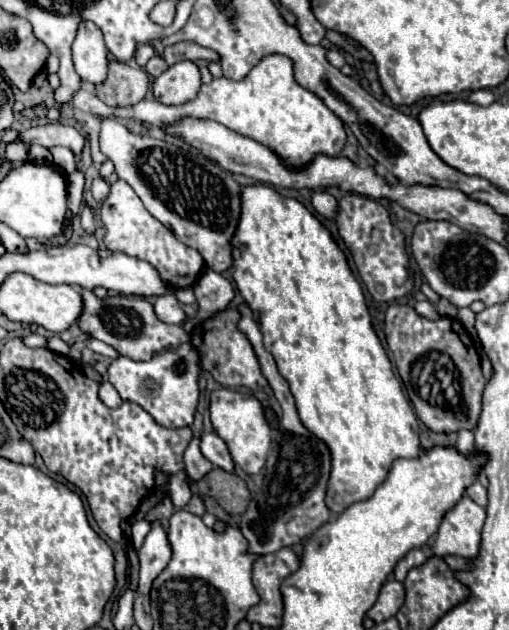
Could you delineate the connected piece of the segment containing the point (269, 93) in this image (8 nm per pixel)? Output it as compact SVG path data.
M277 54L265 56L265 60L261 60L249 72L249 76L245 76L245 80L235 82L221 76L217 80L211 80L211 84L201 84L197 98L183 106L165 106L157 100L141 100L131 108L111 108L97 100L97 96L93 96L93 92L87 88L75 94L73 106L103 118L109 118L111 114L117 118L137 118L161 130L187 116L215 120L229 130L267 146L285 166L291 168L307 166L317 154L337 156L347 140L343 122L313 92L301 88L295 82L293 62L287 56Z

